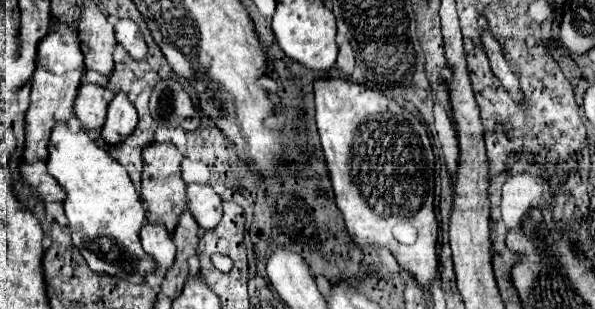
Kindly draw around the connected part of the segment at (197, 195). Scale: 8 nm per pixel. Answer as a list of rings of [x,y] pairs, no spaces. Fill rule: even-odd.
[[[190,184],[186,188],[186,198],[188,198],[188,210],[200,228],[212,230],[220,222],[222,200],[210,186]]]

